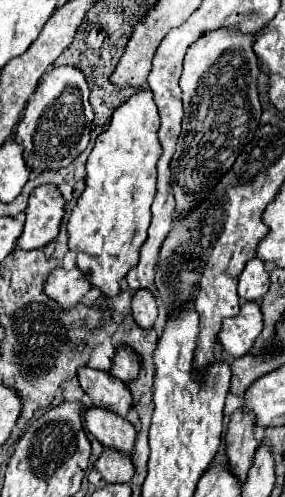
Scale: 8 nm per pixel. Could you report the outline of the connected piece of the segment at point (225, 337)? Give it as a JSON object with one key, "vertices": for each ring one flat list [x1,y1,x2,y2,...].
{"vertices":[[245,302,241,306,241,312,233,318,225,318,219,340,223,344,223,350,231,356,243,356,249,352,253,342,263,330,263,318,261,308,257,302]]}

